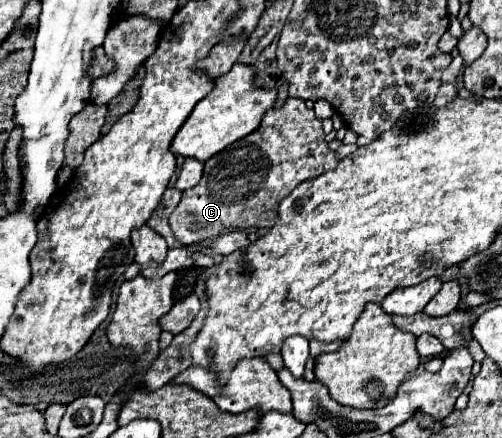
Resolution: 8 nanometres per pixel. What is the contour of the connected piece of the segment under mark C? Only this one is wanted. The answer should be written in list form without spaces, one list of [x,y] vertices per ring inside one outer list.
[[[286,99],[280,109],[266,111],[256,131],[204,163],[200,183],[182,193],[178,207],[170,215],[174,237],[182,245],[194,245],[232,231],[232,227],[272,227],[280,199],[290,195],[298,183],[332,169],[326,165],[328,155],[332,151],[324,139],[322,121],[302,99]]]

